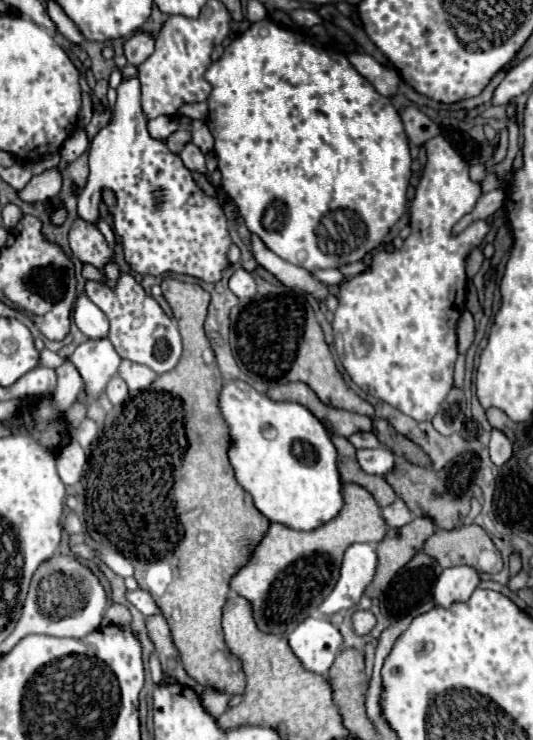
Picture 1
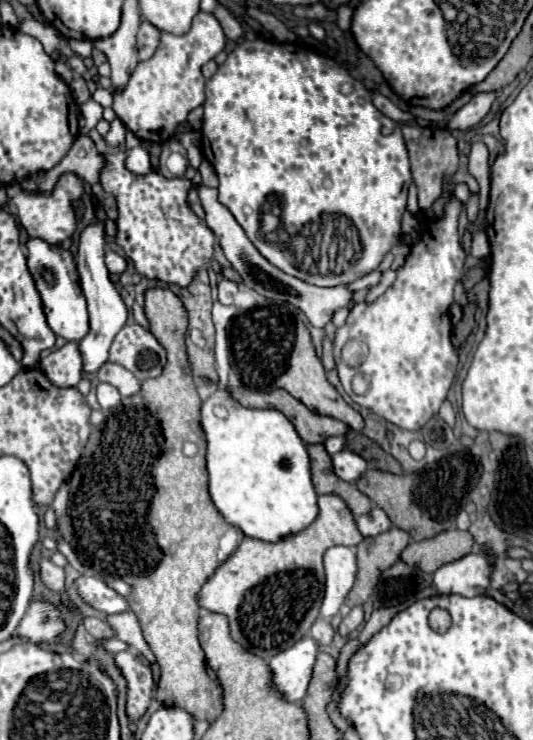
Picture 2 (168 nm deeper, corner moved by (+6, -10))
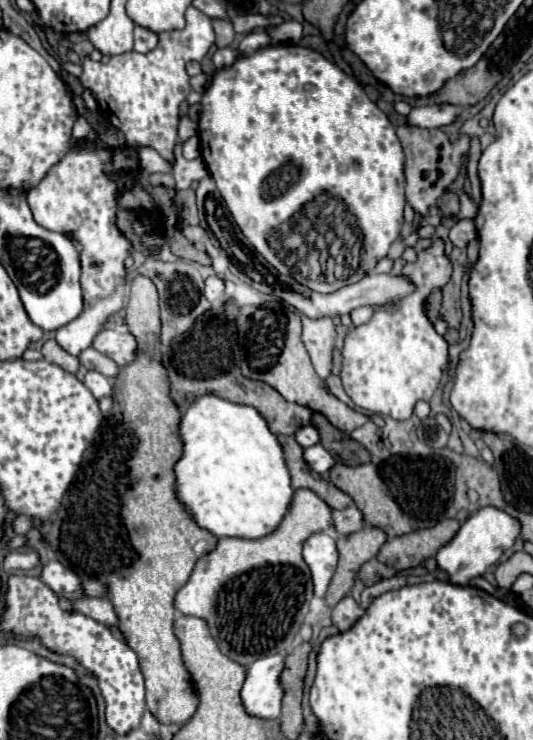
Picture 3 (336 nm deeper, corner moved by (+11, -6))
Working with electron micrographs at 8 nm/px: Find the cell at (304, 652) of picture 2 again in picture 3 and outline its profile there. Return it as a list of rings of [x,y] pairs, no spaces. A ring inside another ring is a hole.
[[[266,656],[264,660],[256,660],[246,670],[246,680],[240,690],[242,706],[246,714],[262,720],[278,720],[280,718],[280,700],[284,696],[284,690],[280,686],[280,672],[284,670],[284,656]]]

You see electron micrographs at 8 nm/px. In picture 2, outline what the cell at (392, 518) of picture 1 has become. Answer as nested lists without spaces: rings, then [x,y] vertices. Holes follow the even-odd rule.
[[[375,506],[373,512],[369,512],[365,516],[357,516],[357,528],[361,530],[363,536],[379,536],[379,534],[387,532],[391,526],[393,524],[391,524],[389,516],[379,506]]]

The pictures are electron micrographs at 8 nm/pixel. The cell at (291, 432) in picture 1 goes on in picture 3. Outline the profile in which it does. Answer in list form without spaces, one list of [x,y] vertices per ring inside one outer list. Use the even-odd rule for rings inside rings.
[[[200,396],[200,400],[194,400],[180,418],[180,442],[182,456],[174,464],[176,500],[186,512],[190,512],[200,528],[208,530],[216,538],[262,538],[280,524],[294,490],[290,486],[282,446],[256,408],[220,400],[218,396]]]

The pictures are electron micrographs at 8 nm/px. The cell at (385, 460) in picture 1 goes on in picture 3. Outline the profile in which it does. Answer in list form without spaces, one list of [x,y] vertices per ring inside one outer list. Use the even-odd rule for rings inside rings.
[[[314,444],[314,446],[310,446],[310,448],[304,448],[304,460],[306,460],[306,464],[308,464],[314,472],[318,472],[320,476],[326,476],[328,470],[332,468],[332,464],[334,464],[332,456],[324,450],[322,444]]]

